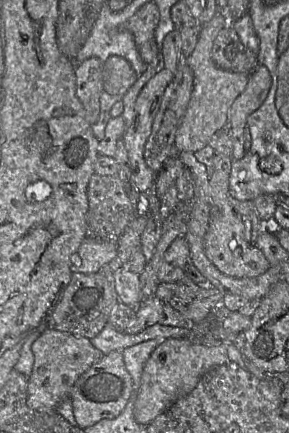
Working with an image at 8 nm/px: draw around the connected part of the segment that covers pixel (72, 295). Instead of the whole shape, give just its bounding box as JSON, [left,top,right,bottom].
[47,257,123,340]

